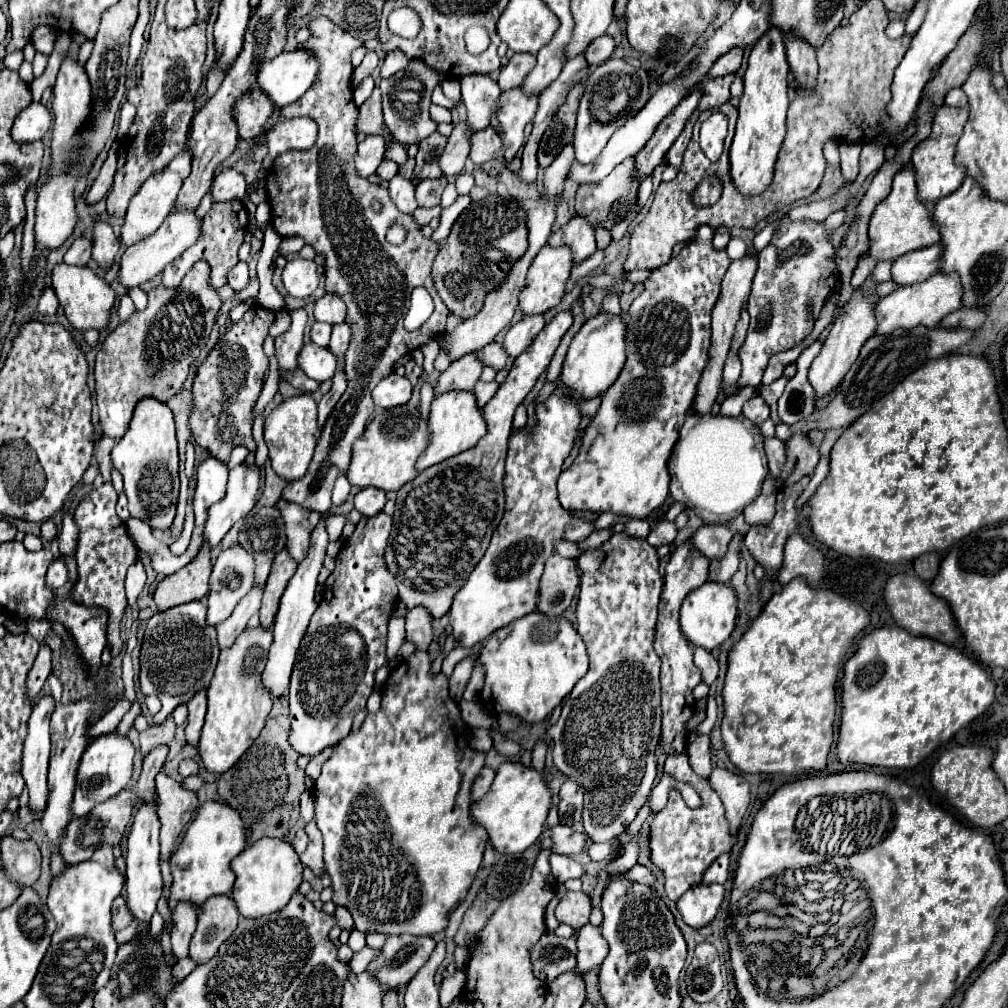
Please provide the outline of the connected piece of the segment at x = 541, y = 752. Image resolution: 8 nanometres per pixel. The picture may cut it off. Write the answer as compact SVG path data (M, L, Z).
M539 741L533 749L533 767L537 771L543 771L545 769L545 753L547 753L547 747L543 741Z

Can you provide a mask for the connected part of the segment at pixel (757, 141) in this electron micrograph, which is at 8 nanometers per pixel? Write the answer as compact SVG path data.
M771 29L755 43L749 55L749 67L743 77L745 93L739 103L737 131L729 149L731 179L743 195L761 195L773 181L773 167L785 139L785 117L789 107L787 73L789 63L785 57L783 35L777 29Z

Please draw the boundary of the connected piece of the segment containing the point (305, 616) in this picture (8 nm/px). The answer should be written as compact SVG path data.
M323 517L319 527L315 527L315 531L311 535L311 547L309 547L307 559L303 559L297 565L297 571L295 571L293 579L289 581L289 587L285 589L281 603L279 603L279 613L277 613L275 623L273 623L273 645L269 649L267 665L265 665L265 671L261 675L263 687L269 691L269 695L273 697L275 703L279 703L289 693L289 675L291 675L291 669L293 669L293 661L295 661L299 643L303 639L303 633L309 625L309 619L311 619L311 615L315 613L315 607L317 607L315 587L317 587L317 575L323 567L327 543L329 543L329 537L327 537L327 531L325 531L325 517Z

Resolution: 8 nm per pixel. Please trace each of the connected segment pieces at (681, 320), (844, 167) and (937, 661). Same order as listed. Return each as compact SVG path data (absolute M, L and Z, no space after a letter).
M701 227L693 243L689 243L663 267L651 271L645 281L645 291L631 303L625 317L625 367L609 391L603 393L597 415L585 429L577 459L561 473L557 483L559 501L565 509L593 513L611 511L619 517L647 519L667 501L671 483L667 463L677 443L679 429L689 413L689 403L693 403L693 387L697 387L697 379L701 379L701 371L709 355L711 309L721 293L721 281L731 263L725 251L713 249L711 241L713 229Z
M841 141L839 145L839 155L841 155L841 171L847 181L855 181L859 173L859 153L861 153L861 143L847 143Z
M897 625L873 629L861 637L843 669L837 759L841 763L861 763L871 767L913 769L931 753L931 743L949 741L955 731L979 717L993 699L995 685L977 659L929 637L913 637Z

